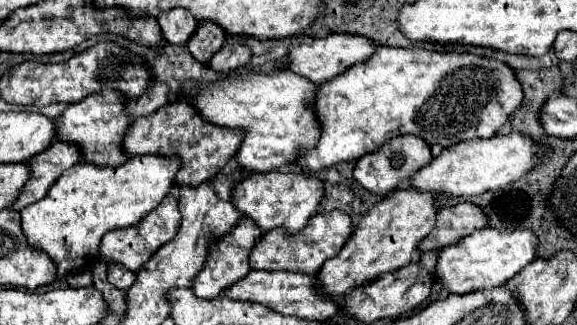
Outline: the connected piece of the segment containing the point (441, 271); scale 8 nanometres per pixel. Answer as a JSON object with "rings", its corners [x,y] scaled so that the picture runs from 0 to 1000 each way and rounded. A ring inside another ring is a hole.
{"rings":[[[856,698],[821,711],[797,748],[766,760],[756,809],[756,852],[780,902],[815,902],[825,889],[853,889],[880,871],[898,834],[925,803],[932,766],[932,729],[915,705],[860,711]]]}

